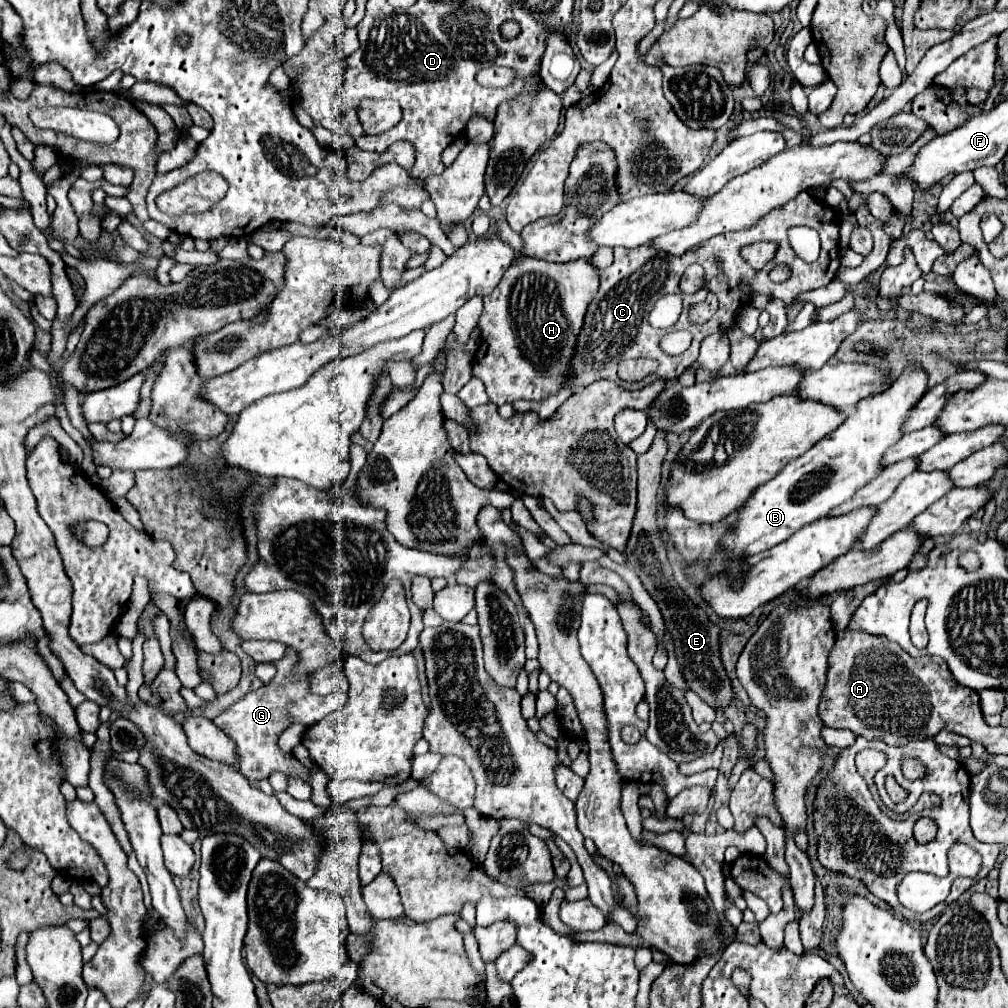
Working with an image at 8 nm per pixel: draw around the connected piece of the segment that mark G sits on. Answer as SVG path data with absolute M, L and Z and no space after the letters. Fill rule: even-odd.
M288 647L284 653L284 659L276 661L278 673L268 685L262 685L256 691L246 693L238 703L230 705L226 711L222 711L216 719L214 725L222 729L234 743L236 751L240 757L240 771L252 785L256 785L260 779L268 779L274 771L280 771L288 777L310 781L310 769L306 769L294 755L282 753L278 747L278 737L282 731L286 731L294 723L304 723L304 721L318 721L324 719L328 713L336 711L346 703L344 697L332 697L332 695L312 695L308 691L308 679L312 673L294 673L294 667L298 665L300 655L296 649Z

